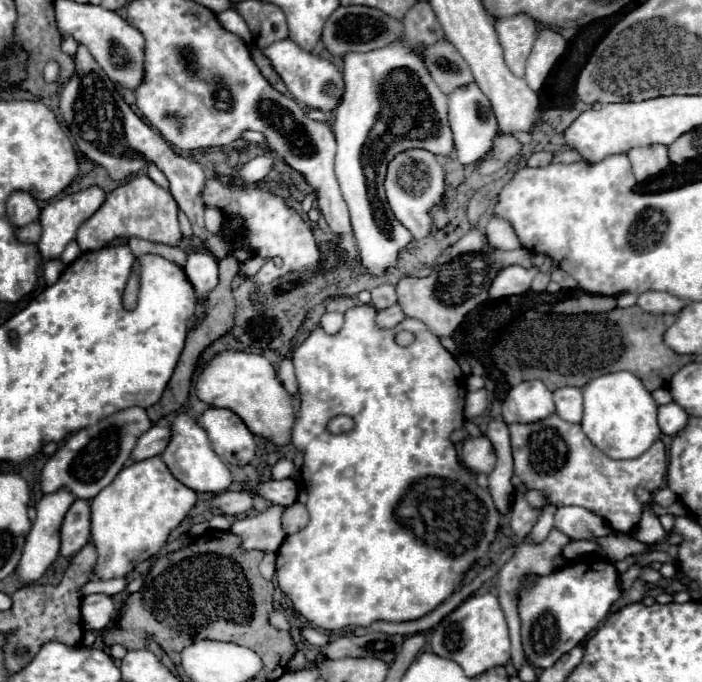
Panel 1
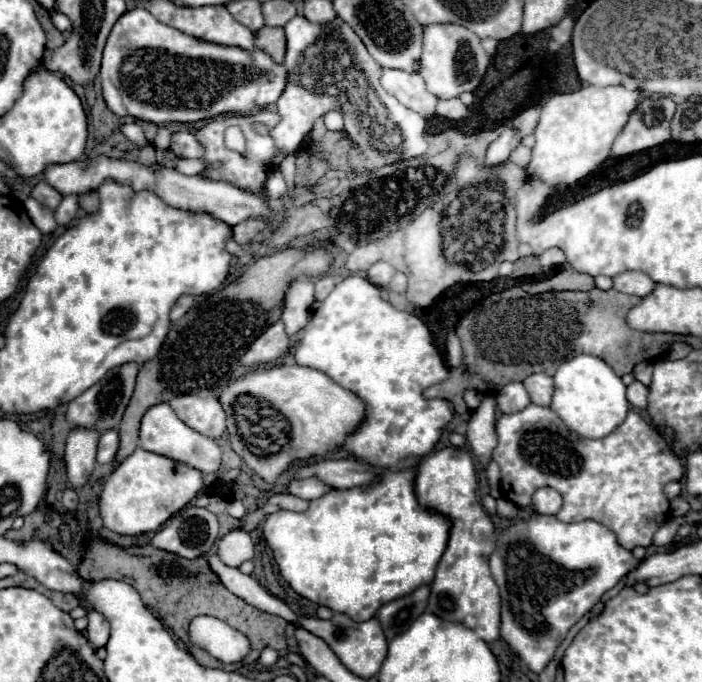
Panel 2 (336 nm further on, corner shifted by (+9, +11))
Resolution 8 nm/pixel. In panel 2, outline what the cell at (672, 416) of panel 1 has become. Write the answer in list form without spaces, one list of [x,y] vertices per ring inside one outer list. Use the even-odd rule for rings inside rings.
[[[639,380],[627,386],[627,400],[637,408],[647,408],[647,386],[643,386]]]

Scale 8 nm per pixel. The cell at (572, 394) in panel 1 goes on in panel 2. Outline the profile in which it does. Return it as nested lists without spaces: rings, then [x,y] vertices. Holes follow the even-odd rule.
[[[533,374],[523,380],[523,386],[529,392],[529,398],[533,404],[539,406],[549,406],[551,396],[553,396],[553,380],[547,374]]]

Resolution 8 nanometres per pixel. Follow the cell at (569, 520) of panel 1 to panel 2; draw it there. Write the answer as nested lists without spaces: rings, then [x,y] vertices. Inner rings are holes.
[[[545,486],[545,488],[535,490],[535,494],[531,498],[531,504],[533,504],[533,510],[539,512],[539,514],[557,514],[561,510],[563,498],[557,490]]]

